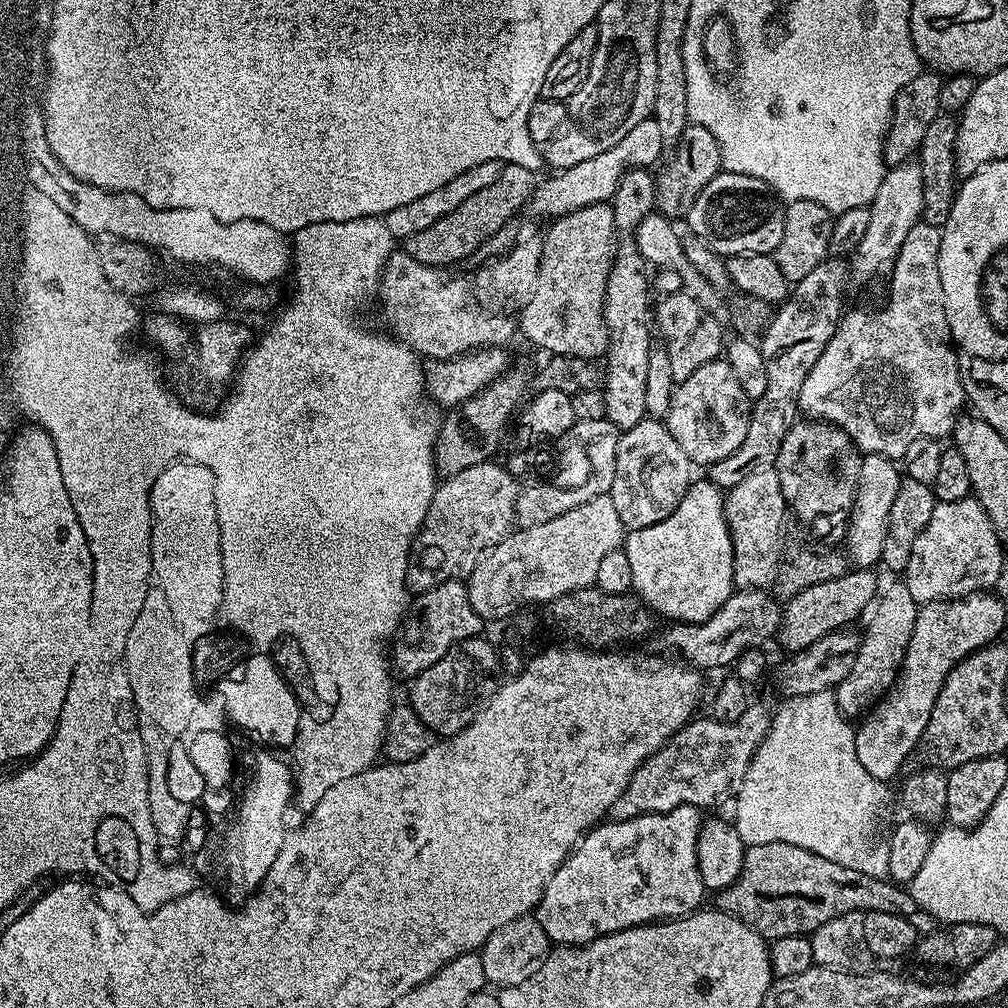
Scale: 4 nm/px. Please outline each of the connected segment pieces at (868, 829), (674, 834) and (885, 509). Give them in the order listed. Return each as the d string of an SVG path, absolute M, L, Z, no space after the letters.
M831 691L805 696L790 696L783 702L785 704L777 712L771 713L772 725L768 727L762 743L756 747L750 766L746 770L746 778L742 778L742 786L736 791L734 797L734 805L736 804L734 823L742 842L746 846L762 842L790 842L790 846L802 846L802 850L810 850L822 858L830 858L830 862L838 862L838 866L850 866L850 870L862 870L862 874L887 877L888 850L887 847L882 846L882 840L880 844L879 838L876 837L876 827L880 824L880 811L884 808L884 799L888 796L889 785L878 778L870 778L862 762L858 762L856 728L848 725L849 717L841 712L839 702Z
M683 804L669 812L647 812L644 816L631 816L628 820L613 820L597 823L584 833L576 847L568 853L567 858L554 870L550 882L546 882L546 890L542 898L536 904L534 915L536 921L546 930L549 941L556 946L579 946L588 944L591 940L597 940L603 936L609 936L615 932L621 932L627 928L638 928L642 924L675 920L682 916L691 916L693 912L701 907L700 904L706 897L706 889L702 882L702 874L698 870L698 834L702 823L701 809L695 808L692 804Z
M869 452L861 459L852 512L848 516L846 531L843 533L845 534L843 547L846 549L849 561L856 568L872 570L877 567L875 564L881 563L882 542L888 540L890 506L894 506L894 498L898 496L901 479L902 472L897 461L889 456L879 456L876 452Z

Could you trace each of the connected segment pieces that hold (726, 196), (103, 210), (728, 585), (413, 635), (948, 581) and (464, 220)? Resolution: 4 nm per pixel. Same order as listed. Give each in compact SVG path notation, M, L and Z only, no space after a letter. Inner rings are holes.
M720 171L694 198L686 217L687 231L702 238L706 243L727 258L746 254L775 253L778 242L782 242L785 205L781 203L771 184L746 174Z
M122 192L122 198L100 198L100 207L98 209L100 215L100 228L108 238L115 238L118 240L129 240L135 244L144 244L146 247L155 250L157 253L169 256L172 260L177 260L180 264L217 264L220 268L225 268L228 272L233 272L236 276L241 276L244 280L249 280L252 286L270 286L275 280L280 280L283 276L287 277L290 272L290 265L292 263L292 253L290 251L290 244L287 239L278 230L274 230L274 226L266 226L266 222L258 222L257 220L239 220L238 222L230 222L229 224L222 223L218 218L214 218L214 214L210 214L206 210L186 210L185 208L151 208L149 204L142 199L138 194L133 192Z
M693 479L672 514L646 529L634 530L625 535L622 549L630 560L633 578L631 591L639 596L640 601L652 609L657 617L664 619L665 616L668 622L701 624L731 598L736 559L732 549L732 535L724 517L724 497L725 493L711 480Z
M447 580L415 597L414 607L405 615L390 641L390 667L397 677L415 678L422 670L434 666L450 646L481 635L480 615L470 604L464 580Z
M972 496L958 502L937 502L934 514L930 514L930 522L926 522L926 528L914 540L914 550L910 554L910 562L904 567L902 582L920 606L933 604L936 600L957 600L959 596L969 596L971 592L995 589L1004 572L1003 547L1005 545L994 530L986 510Z
M505 164L492 185L478 190L478 194L470 194L458 210L450 210L450 214L446 214L446 218L438 218L434 226L426 226L426 230L418 230L418 234L403 241L403 251L408 252L410 258L418 258L418 262L435 268L452 266L448 264L458 263L463 256L475 257L481 246L509 223L511 216L527 209L528 200L537 185L537 173L526 170L526 166Z

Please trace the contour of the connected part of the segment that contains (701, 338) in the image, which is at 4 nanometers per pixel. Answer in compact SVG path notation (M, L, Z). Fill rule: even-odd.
M683 290L659 297L654 308L654 328L658 336L664 339L661 340L662 347L666 350L666 358L670 360L673 381L690 378L694 370L699 370L721 355L726 344L725 325L722 320L720 325L716 315L713 309L702 306L690 293Z

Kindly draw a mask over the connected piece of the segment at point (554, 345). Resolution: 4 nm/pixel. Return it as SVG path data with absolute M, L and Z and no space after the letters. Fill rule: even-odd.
M611 203L574 210L553 219L547 226L548 233L542 236L542 262L538 266L536 285L519 309L519 331L544 354L599 361L608 351L604 299L618 247Z

